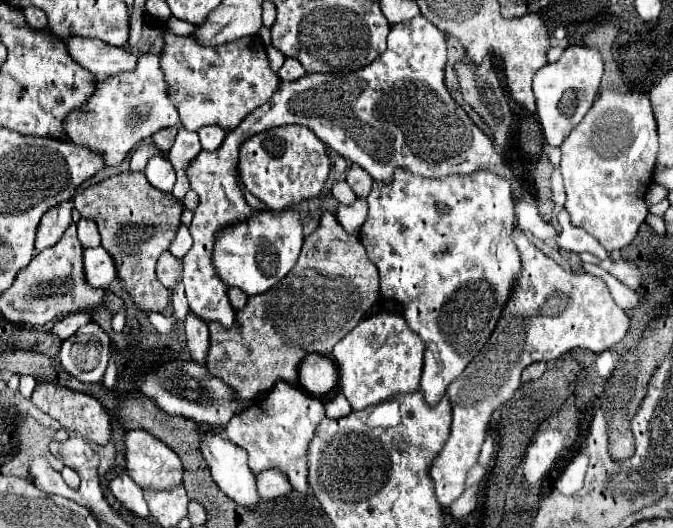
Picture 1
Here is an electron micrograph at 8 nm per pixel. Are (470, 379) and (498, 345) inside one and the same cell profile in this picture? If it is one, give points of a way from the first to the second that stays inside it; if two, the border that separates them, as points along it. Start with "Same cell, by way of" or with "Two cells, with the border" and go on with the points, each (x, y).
Same cell, by way of (488, 377)

